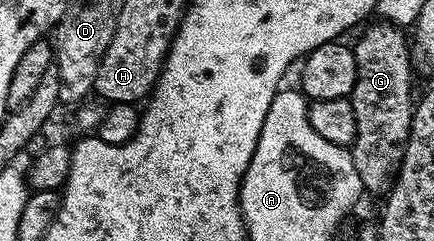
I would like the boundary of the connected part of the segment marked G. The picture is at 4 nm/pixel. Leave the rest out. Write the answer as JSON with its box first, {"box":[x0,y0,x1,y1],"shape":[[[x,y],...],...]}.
{"box":[349,23,417,194],"shape":[[[368,23],[362,29],[364,32],[360,34],[359,41],[354,41],[353,44],[357,58],[357,82],[353,86],[349,99],[353,106],[353,114],[357,118],[357,134],[349,151],[353,158],[353,167],[356,168],[364,189],[368,193],[380,192],[383,194],[391,188],[399,171],[399,164],[403,160],[403,148],[407,145],[411,129],[411,115],[415,112],[417,100],[414,95],[411,97],[413,48],[408,37],[407,40],[403,37],[404,29],[398,24],[378,23]]]}

